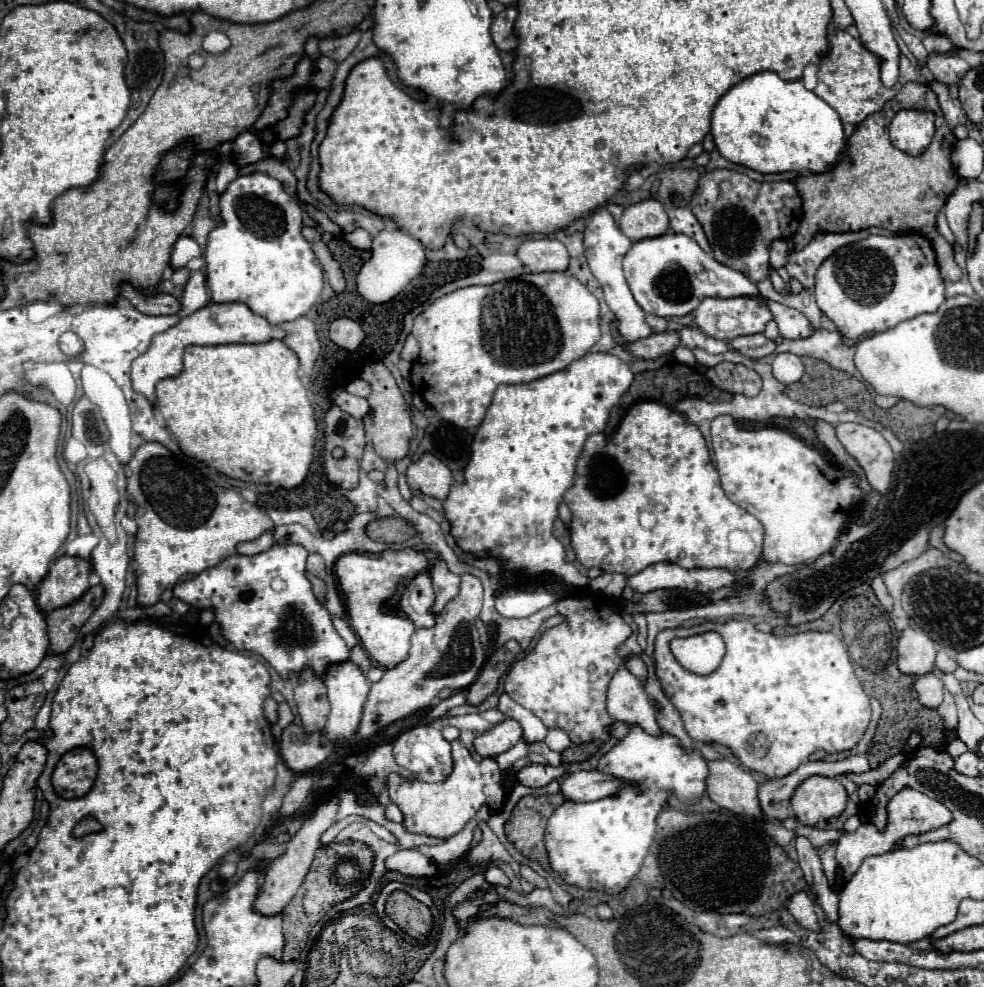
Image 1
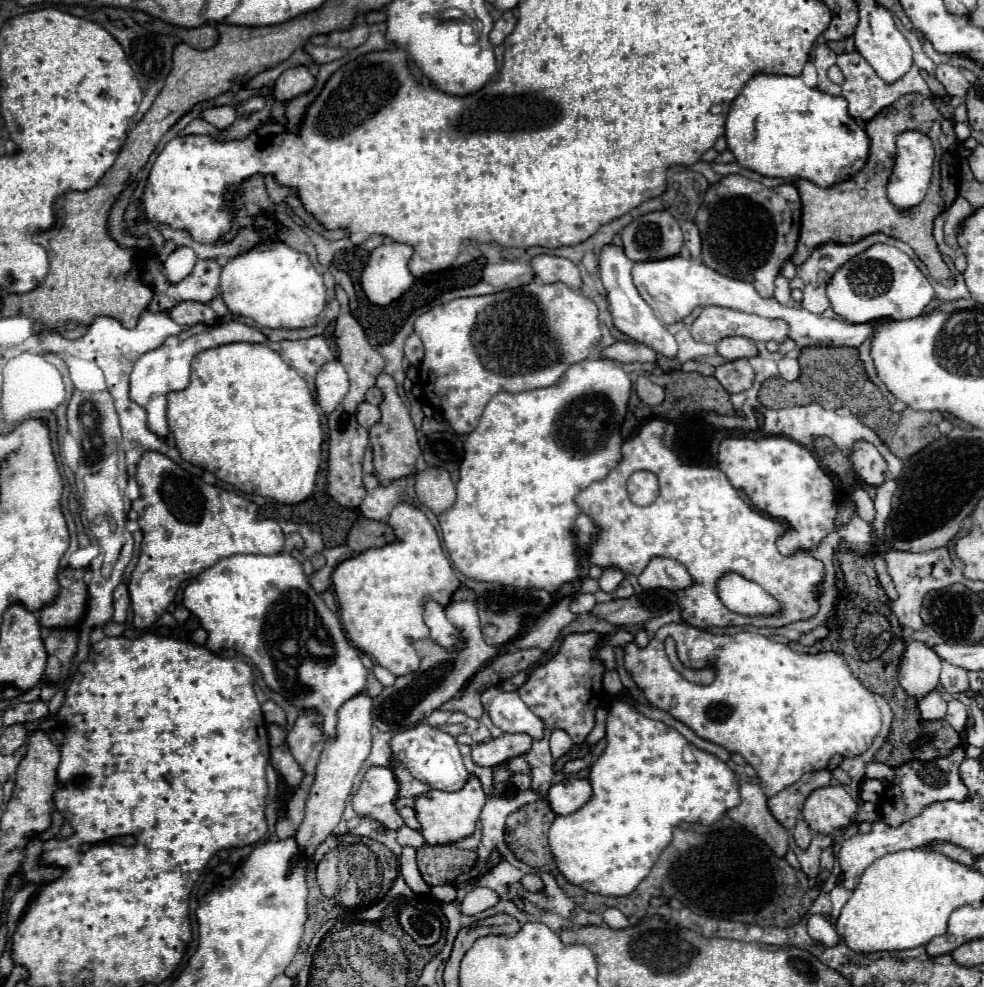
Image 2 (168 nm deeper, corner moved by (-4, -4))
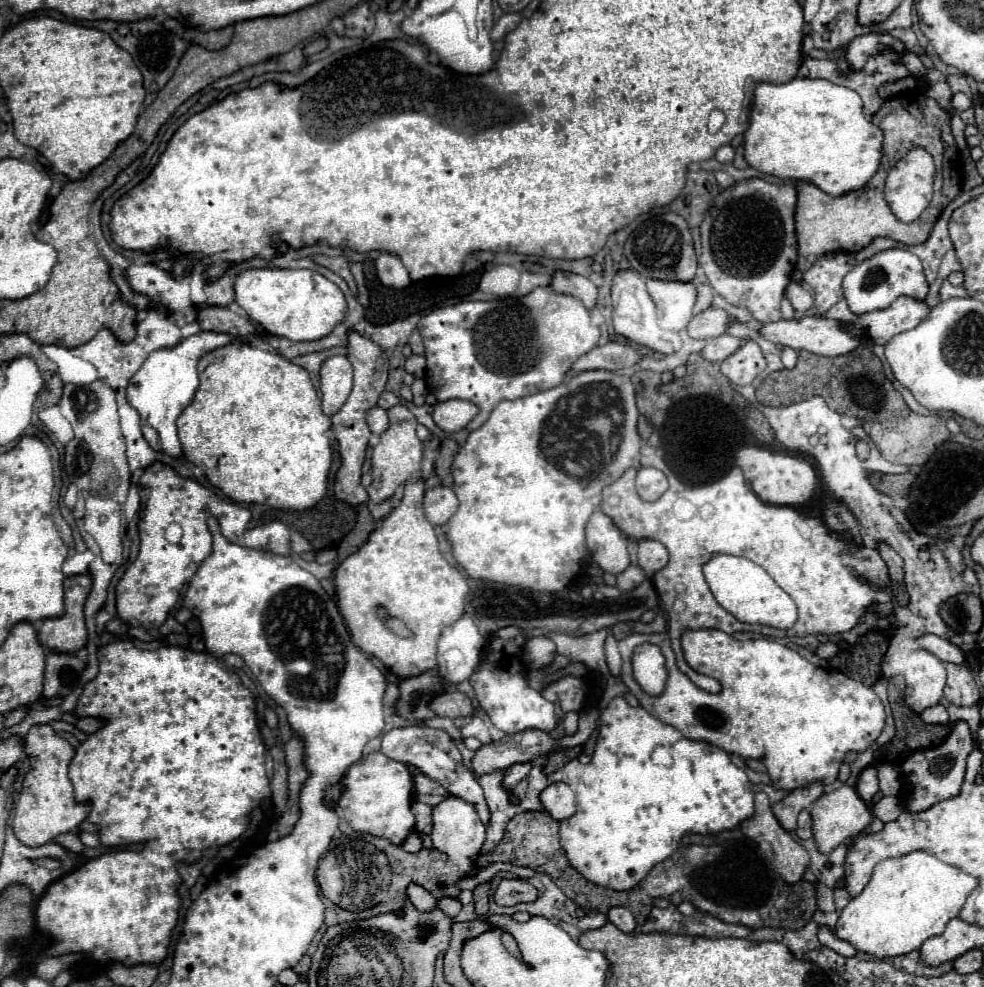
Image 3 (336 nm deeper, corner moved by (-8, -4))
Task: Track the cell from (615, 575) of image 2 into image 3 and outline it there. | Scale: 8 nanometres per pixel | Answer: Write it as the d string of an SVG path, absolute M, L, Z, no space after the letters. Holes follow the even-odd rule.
M596 510L586 524L586 546L593 561L608 574L618 576L630 566L626 538L600 510Z

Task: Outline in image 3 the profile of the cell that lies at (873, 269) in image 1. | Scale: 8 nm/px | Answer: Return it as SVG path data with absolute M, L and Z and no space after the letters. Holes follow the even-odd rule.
M902 248L882 250L882 252L874 254L872 258L856 264L846 274L842 288L844 288L844 300L848 302L848 308L858 316L872 312L872 310L888 308L900 296L924 300L928 296L928 290L930 290L920 260L912 252L902 250Z

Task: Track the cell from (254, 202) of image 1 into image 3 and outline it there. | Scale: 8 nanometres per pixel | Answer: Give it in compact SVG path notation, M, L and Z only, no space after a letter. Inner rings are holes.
M248 268L234 280L236 304L266 332L288 340L318 340L344 318L346 302L340 288L322 274L300 268Z

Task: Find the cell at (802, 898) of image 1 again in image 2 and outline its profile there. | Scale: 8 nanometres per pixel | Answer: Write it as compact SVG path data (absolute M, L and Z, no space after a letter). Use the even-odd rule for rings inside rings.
M820 914L810 916L810 920L808 920L808 934L816 942L822 942L826 946L832 946L832 944L838 944L840 942L840 936L836 934L834 926L824 916L820 916Z

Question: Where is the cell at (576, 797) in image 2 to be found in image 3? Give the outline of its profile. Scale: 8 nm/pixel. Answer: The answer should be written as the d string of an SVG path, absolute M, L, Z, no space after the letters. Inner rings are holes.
M564 782L550 784L540 794L540 800L542 800L546 812L550 812L550 816L554 820L566 820L566 818L570 818L576 812L576 794Z

